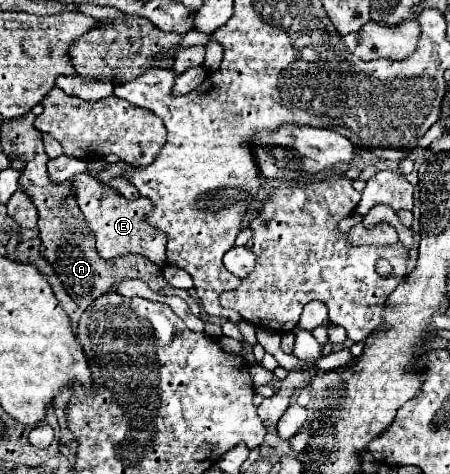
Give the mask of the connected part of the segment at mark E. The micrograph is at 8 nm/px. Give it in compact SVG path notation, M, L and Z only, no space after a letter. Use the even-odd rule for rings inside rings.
M79 173L71 181L73 181L75 195L77 195L77 203L83 211L89 227L95 233L97 253L103 259L113 259L113 257L135 253L135 255L147 257L161 269L167 265L165 263L165 245L167 245L165 233L161 233L145 223L145 215L151 213L151 209L153 209L153 205L147 197L137 197L137 199L129 201L123 195L115 193L109 185L91 177L89 173Z

